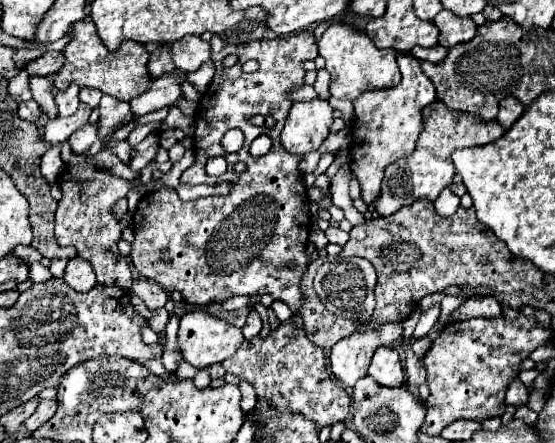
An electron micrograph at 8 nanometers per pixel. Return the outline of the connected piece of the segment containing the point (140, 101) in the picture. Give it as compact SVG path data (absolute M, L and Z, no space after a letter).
M177 73L177 75L163 75L159 79L155 79L149 87L149 91L145 91L143 95L135 97L129 105L133 109L133 113L151 113L157 109L163 109L167 105L179 105L179 109L183 111L183 115L191 117L197 109L195 101L187 101L183 97L181 91L181 75L185 73Z

